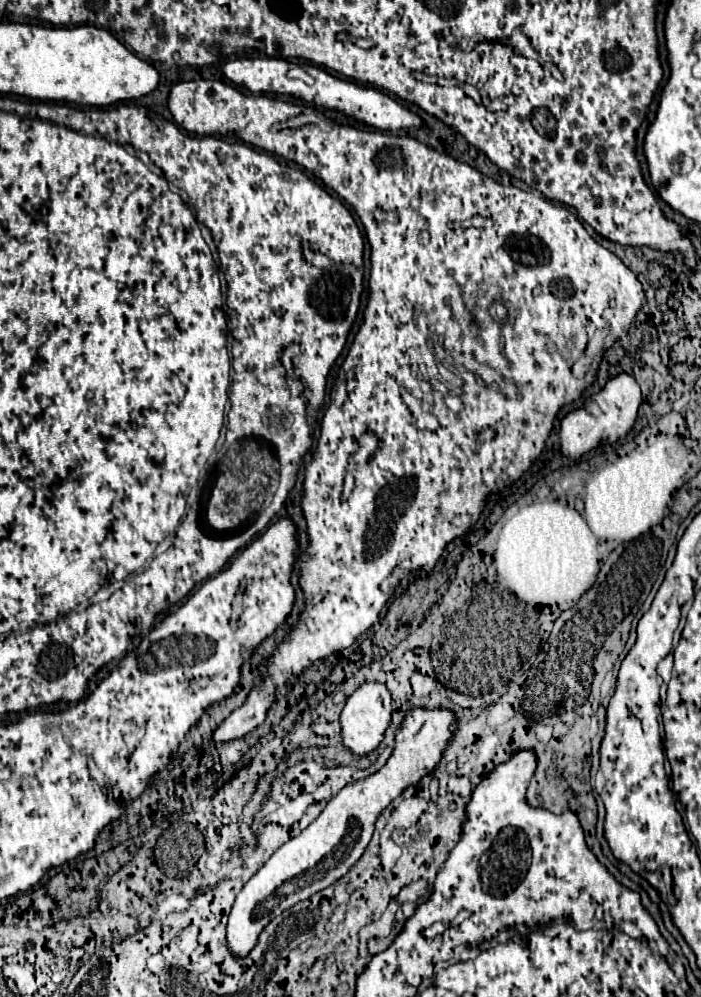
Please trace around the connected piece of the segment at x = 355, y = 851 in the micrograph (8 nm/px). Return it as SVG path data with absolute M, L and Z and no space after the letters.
M413 708L405 714L405 720L401 724L401 728L397 730L397 738L395 738L395 750L391 754L391 758L387 760L387 764L375 772L373 776L347 784L327 806L325 810L319 814L319 818L315 822L311 822L299 836L291 838L287 844L283 844L269 860L267 864L255 874L251 876L251 880L243 886L243 890L237 894L233 908L229 912L229 922L227 922L227 948L231 954L245 958L257 944L257 938L261 934L261 930L281 912L285 912L287 908L291 908L295 902L301 902L305 898L309 898L311 894L327 888L329 884L337 882L341 876L345 876L349 872L349 868L361 858L363 850L367 848L371 834L375 830L375 820L379 818L379 814L387 808L387 804L391 800L395 800L405 788L417 784L425 774L433 774L449 738L451 738L451 730L449 726L455 724L455 716L451 710L427 710L427 708Z

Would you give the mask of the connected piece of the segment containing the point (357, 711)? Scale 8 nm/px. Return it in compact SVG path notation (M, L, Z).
M365 682L355 694L349 696L343 712L341 712L341 740L343 746L355 754L355 756L367 756L371 754L383 740L385 730L391 722L391 694L387 686L379 682Z

